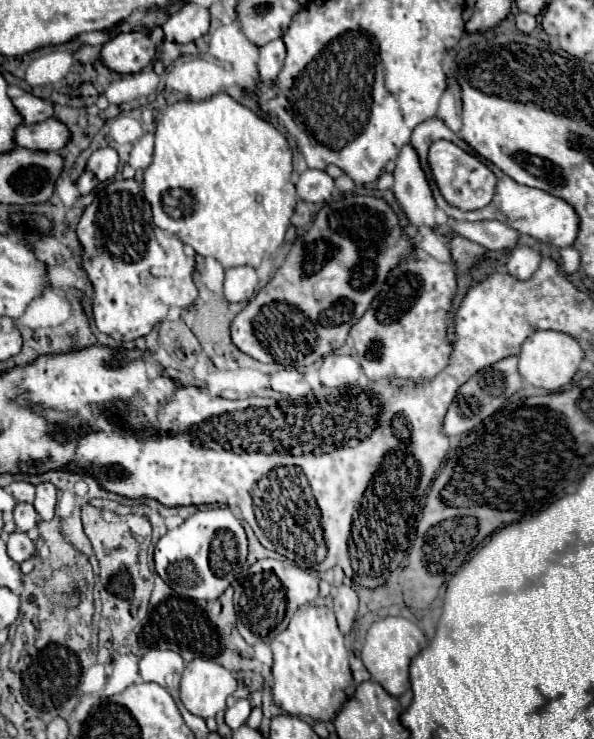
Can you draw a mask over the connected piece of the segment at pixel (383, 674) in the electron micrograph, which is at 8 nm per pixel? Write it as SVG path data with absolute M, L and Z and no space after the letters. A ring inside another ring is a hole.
M388 616L388 618L376 620L370 626L362 648L362 662L372 674L372 680L376 680L390 696L400 696L410 688L410 678L408 678L410 660L426 646L428 646L428 640L414 622L400 616Z

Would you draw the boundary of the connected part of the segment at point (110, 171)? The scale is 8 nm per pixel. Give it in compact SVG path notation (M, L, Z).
M98 148L88 158L86 168L90 172L94 172L98 180L110 180L110 178L114 178L114 174L118 170L118 154L116 154L116 150L114 148Z

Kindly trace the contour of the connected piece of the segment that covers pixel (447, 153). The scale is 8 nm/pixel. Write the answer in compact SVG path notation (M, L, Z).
M438 140L430 146L428 164L432 168L432 176L438 184L444 200L450 206L456 206L460 210L480 210L490 204L490 200L494 196L494 188L496 188L496 176L476 156L468 154L466 150L458 148L456 144L452 144L448 140Z

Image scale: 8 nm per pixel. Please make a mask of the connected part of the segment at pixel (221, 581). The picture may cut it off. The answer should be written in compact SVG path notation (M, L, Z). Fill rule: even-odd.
M200 508L178 528L168 530L156 544L154 564L160 578L178 594L216 600L236 578L248 556L248 540L240 520L228 508Z

